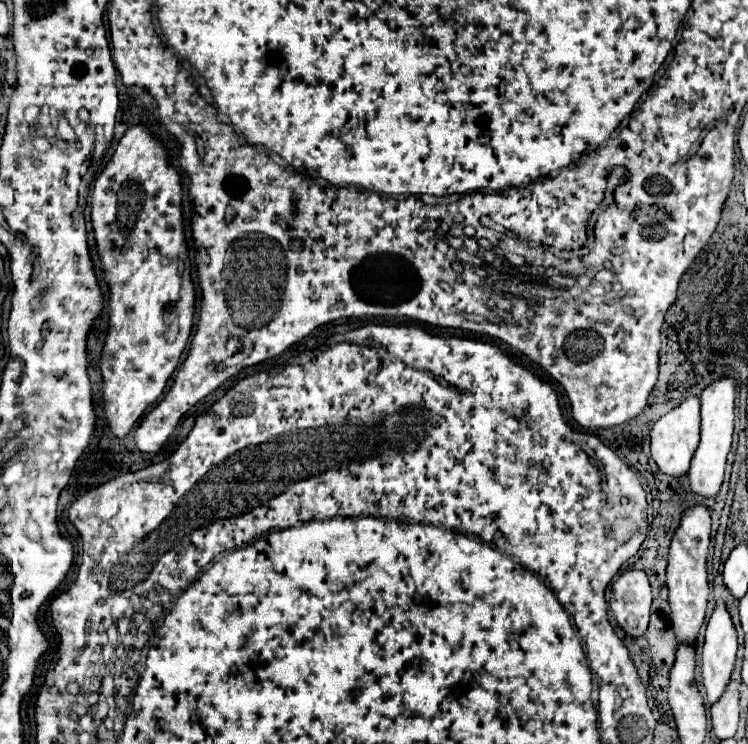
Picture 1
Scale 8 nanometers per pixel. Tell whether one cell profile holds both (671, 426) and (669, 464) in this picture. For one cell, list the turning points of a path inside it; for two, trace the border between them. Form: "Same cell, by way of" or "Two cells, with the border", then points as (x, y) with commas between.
Same cell, by way of (675, 464)

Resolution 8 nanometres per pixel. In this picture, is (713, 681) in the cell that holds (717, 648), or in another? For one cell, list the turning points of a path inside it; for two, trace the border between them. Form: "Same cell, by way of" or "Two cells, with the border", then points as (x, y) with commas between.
Same cell, by way of (714, 681)

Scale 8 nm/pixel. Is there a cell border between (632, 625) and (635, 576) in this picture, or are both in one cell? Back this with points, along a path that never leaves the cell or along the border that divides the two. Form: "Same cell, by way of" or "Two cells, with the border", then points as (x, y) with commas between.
Same cell, by way of (642, 600)

